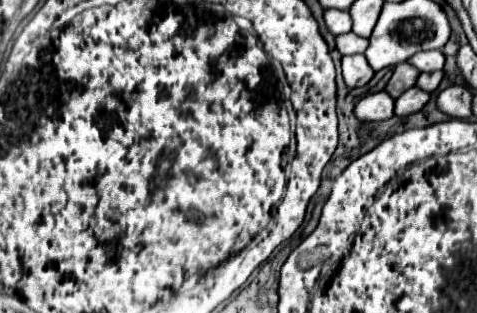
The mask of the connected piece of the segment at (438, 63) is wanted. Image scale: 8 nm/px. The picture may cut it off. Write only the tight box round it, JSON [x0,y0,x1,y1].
[407,51,445,71]

